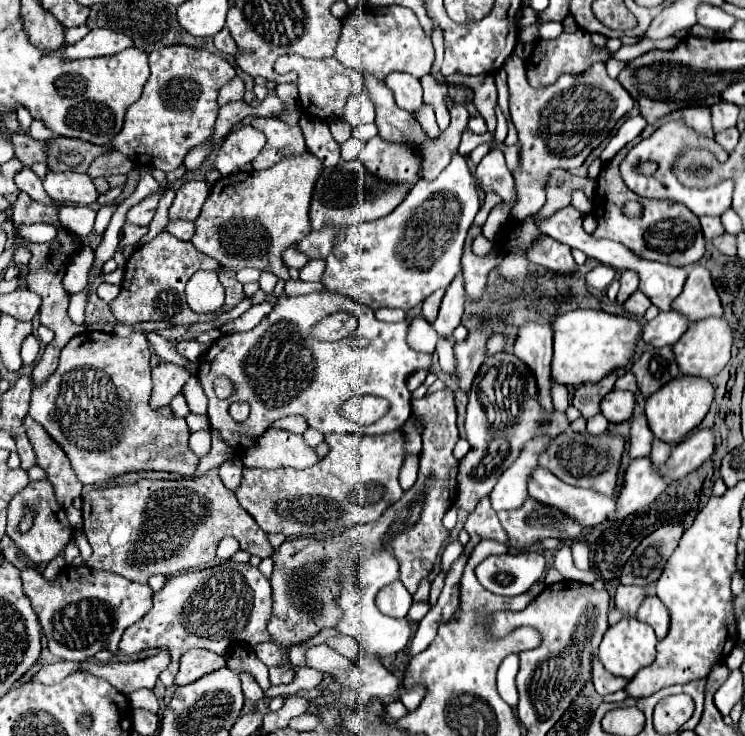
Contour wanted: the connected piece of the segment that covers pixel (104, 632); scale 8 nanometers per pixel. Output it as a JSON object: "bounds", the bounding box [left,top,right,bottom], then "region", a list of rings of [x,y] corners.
{"bounds":[21,566,152,662],"region":[[[66,566],[52,582],[44,580],[36,570],[24,568],[21,580],[48,638],[48,650],[62,660],[82,662],[98,650],[116,652],[122,632],[152,608],[152,590],[148,584],[130,582],[112,572],[96,572],[88,566]]]}

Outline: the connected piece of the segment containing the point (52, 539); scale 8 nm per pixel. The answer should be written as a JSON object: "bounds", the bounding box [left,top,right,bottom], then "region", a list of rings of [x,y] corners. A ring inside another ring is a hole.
{"bounds":[6,480,72,564],"region":[[[38,480],[38,482],[28,482],[26,488],[22,488],[8,504],[7,514],[7,526],[6,534],[16,542],[16,546],[36,564],[48,564],[52,558],[56,558],[64,546],[70,542],[72,538],[72,528],[66,520],[66,512],[64,508],[56,502],[56,496],[54,496],[54,488],[48,480]],[[26,508],[34,508],[36,512],[36,518],[34,518],[34,524],[30,528],[30,532],[22,534],[18,532],[18,524],[24,516],[24,510]]]}

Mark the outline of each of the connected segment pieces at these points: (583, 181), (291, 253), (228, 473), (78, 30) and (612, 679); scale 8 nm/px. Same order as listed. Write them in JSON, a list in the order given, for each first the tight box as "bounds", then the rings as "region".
[{"bounds":[540,170,596,216],"region":[[[554,170],[550,176],[550,184],[546,186],[546,194],[548,200],[540,212],[540,216],[550,216],[556,210],[564,208],[570,204],[570,196],[574,190],[582,190],[588,198],[592,196],[596,188],[596,180],[594,178],[582,178],[582,176],[574,176],[568,174],[566,170]]]},{"bounds":[282,244,308,270],"region":[[[292,244],[290,248],[286,248],[286,252],[282,254],[282,258],[284,258],[286,266],[296,268],[296,270],[300,270],[308,262],[308,258],[302,252],[296,252],[296,244]]]},{"bounds":[218,458,244,492],"region":[[[232,458],[232,460],[228,460],[228,462],[224,462],[224,464],[218,466],[220,478],[222,478],[222,482],[224,482],[224,486],[226,486],[228,490],[234,492],[234,490],[240,486],[242,470],[244,470],[244,466],[242,466],[240,458]]]},{"bounds":[64,26,90,44],"region":[[[76,26],[76,28],[68,28],[64,32],[64,44],[72,44],[72,42],[78,42],[82,40],[86,34],[90,32],[88,26]]]},{"bounds":[592,652,628,696],"region":[[[596,652],[592,654],[592,682],[594,682],[596,692],[598,692],[600,696],[606,696],[606,694],[612,694],[612,692],[624,690],[624,686],[628,684],[628,680],[618,678],[618,676],[612,676],[610,672],[606,672],[604,666],[600,664]]]}]

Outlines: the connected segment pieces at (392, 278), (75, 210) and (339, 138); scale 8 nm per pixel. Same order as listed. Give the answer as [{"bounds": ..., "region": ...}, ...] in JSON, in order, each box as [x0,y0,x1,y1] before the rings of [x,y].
[{"bounds":[322,152,480,310],"region":[[[454,152],[450,164],[440,172],[436,180],[418,180],[414,188],[406,194],[404,202],[384,218],[348,226],[338,232],[332,252],[326,258],[326,270],[322,284],[328,292],[346,296],[354,302],[366,304],[372,310],[378,308],[402,308],[412,310],[424,298],[428,298],[438,288],[448,288],[454,276],[460,272],[460,258],[466,240],[466,232],[480,210],[478,186],[468,168],[464,156]]]},{"bounds":[60,206,96,236],"region":[[[60,206],[60,222],[78,236],[88,236],[94,228],[96,212],[86,206]]]},{"bounds":[330,122,352,144],"region":[[[332,122],[330,132],[332,132],[334,140],[336,140],[338,144],[342,144],[342,142],[346,142],[346,140],[350,138],[352,128],[350,128],[350,124],[348,124],[348,122],[338,122],[338,124],[336,124],[336,122]]]}]

